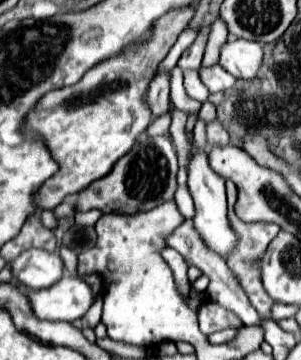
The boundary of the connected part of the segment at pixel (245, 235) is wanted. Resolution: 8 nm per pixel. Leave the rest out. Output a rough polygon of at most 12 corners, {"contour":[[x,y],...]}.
{"contour":[[227,182],[229,222],[239,234],[229,268],[255,310],[269,318],[273,300],[261,286],[261,258],[281,228],[235,214],[237,188]]}

